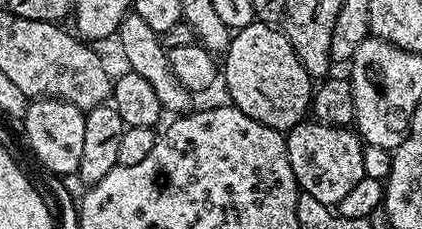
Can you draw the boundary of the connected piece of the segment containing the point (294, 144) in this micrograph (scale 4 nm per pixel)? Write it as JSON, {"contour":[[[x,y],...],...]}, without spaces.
{"contour":[[[304,121],[286,132],[287,152],[291,168],[295,174],[295,180],[306,194],[312,195],[317,201],[328,205],[339,205],[344,202],[343,198],[351,195],[353,185],[365,178],[363,174],[363,149],[364,144],[360,136],[354,130],[346,127],[331,127],[327,123],[318,121]]]}

